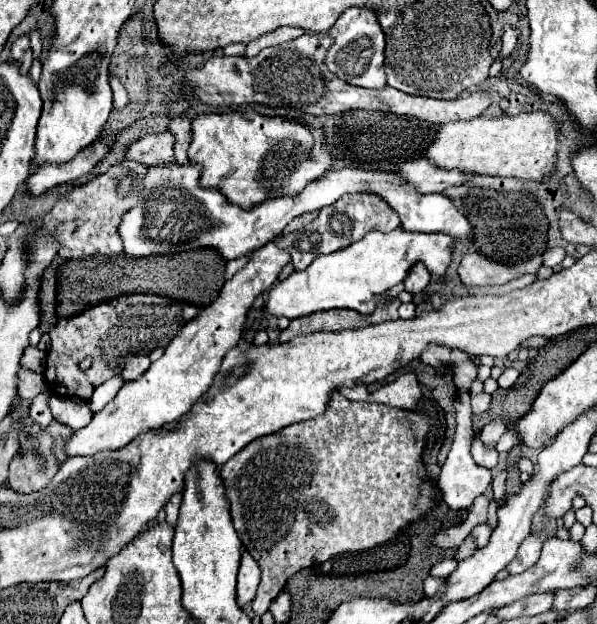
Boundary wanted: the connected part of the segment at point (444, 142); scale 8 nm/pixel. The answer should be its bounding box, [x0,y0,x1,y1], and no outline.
[423,112,557,182]

